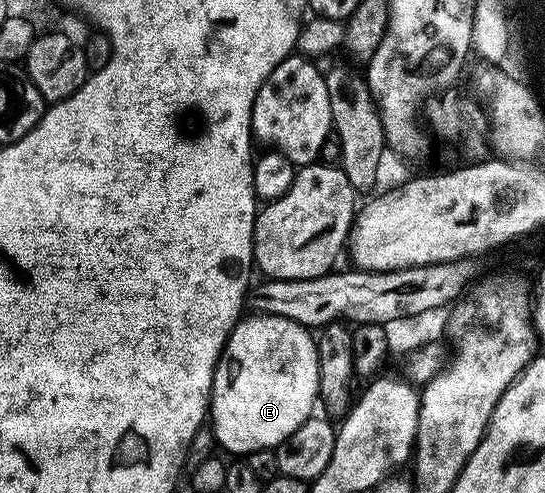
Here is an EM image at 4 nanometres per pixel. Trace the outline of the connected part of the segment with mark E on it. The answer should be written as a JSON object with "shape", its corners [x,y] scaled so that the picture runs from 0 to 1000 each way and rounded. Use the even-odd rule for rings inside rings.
{"shape":[[[473,635],[455,637],[451,643],[440,645],[439,653],[424,669],[424,682],[417,688],[417,698],[409,702],[409,718],[402,722],[402,736],[394,744],[394,769],[387,777],[387,813],[383,819],[383,864],[394,876],[394,897],[404,909],[409,907],[428,921],[439,923],[431,927],[451,927],[461,915],[479,913],[483,909],[506,909],[523,895],[523,886],[530,886],[530,878],[538,878],[538,870],[545,870],[558,858],[561,850],[572,848],[578,826],[578,807],[587,807],[585,789],[585,720],[580,704],[580,682],[572,677],[561,663],[554,663],[545,651],[530,651],[523,643],[508,643],[506,639],[477,639]]]}

